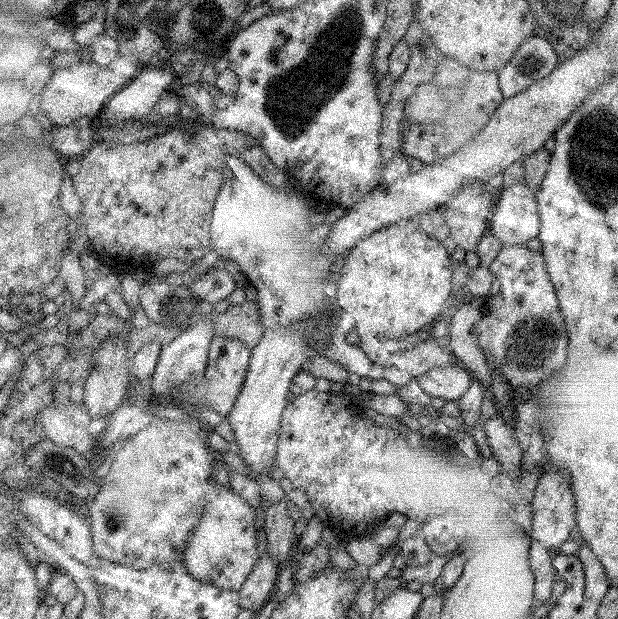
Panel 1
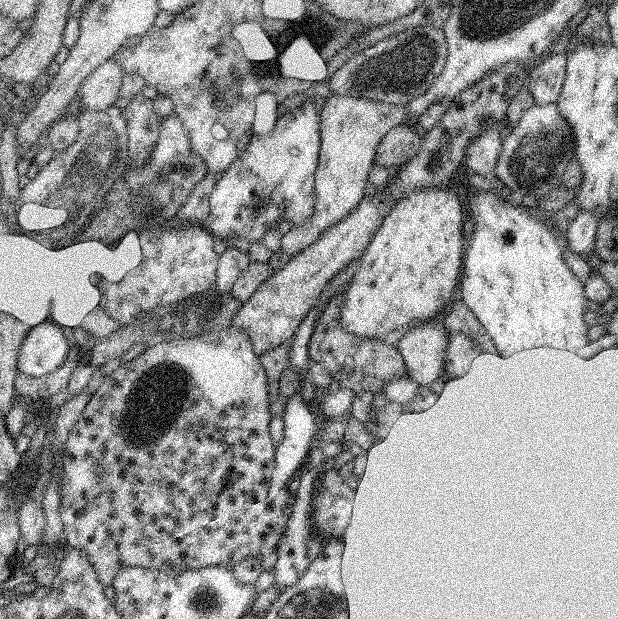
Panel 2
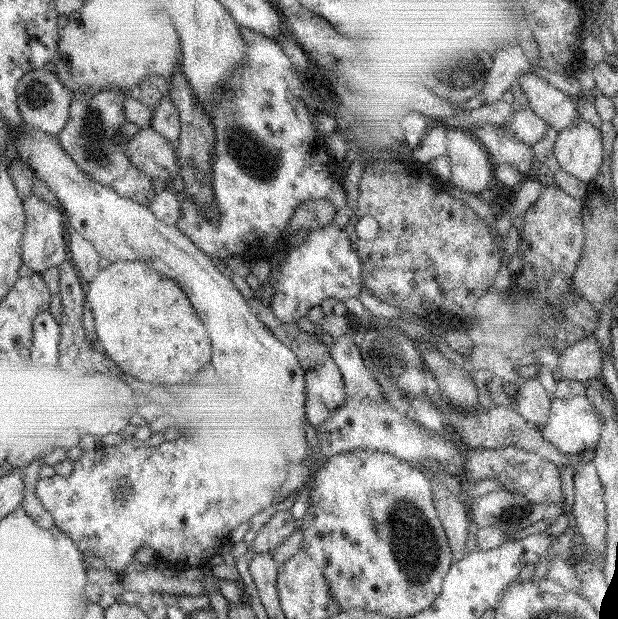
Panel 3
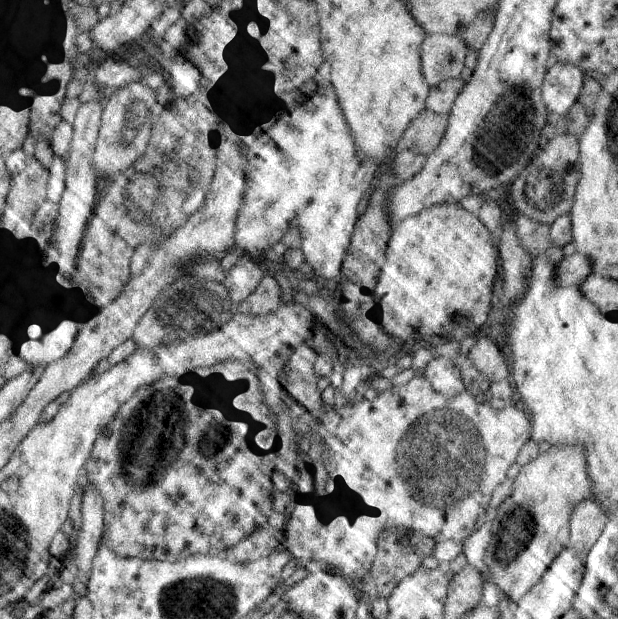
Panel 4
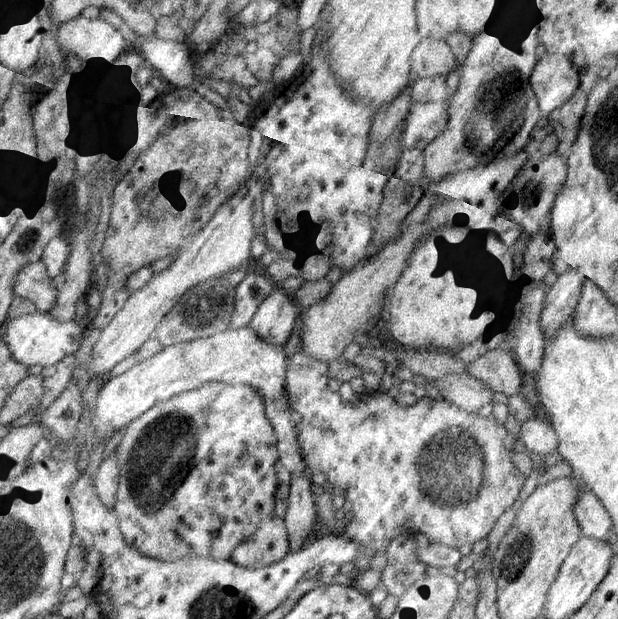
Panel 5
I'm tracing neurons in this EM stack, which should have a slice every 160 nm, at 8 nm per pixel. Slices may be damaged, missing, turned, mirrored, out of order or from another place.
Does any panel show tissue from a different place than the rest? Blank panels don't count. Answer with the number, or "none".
none

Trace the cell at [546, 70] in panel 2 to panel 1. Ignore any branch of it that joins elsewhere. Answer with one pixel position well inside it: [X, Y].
[536, 59]

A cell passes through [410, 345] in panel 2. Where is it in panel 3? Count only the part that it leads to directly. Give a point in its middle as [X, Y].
[98, 421]

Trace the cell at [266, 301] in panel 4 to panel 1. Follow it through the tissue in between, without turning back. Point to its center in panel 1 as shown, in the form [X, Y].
[228, 364]

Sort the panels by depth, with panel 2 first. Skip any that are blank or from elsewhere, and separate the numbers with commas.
2, 4, 5, 3, 1

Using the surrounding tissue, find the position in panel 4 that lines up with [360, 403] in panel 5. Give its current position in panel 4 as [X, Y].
[346, 398]

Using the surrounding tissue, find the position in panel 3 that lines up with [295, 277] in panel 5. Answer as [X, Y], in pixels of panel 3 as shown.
[302, 324]

